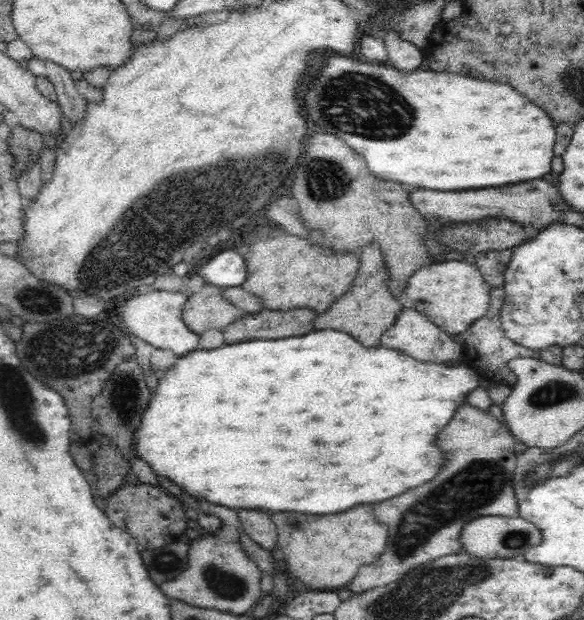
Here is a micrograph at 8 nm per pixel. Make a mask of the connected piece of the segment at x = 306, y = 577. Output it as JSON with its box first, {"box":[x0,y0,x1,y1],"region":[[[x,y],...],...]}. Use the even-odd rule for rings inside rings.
{"box":[272,507,387,591],"region":[[[351,507],[351,511],[335,515],[275,513],[272,520],[278,531],[278,547],[285,555],[285,572],[295,575],[296,579],[313,590],[335,591],[347,585],[361,565],[379,559],[387,543],[387,527],[377,523],[373,515],[369,519],[365,507]],[[361,515],[365,515],[365,519],[361,519]],[[319,535],[323,535],[323,539],[319,539]],[[317,541],[321,545],[317,545]]]}

